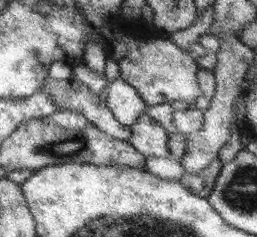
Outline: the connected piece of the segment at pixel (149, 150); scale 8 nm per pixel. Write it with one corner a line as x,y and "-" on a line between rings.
146,112
140,114
140,119
130,127
131,136
127,142
144,157
156,156
167,158
171,154
168,149
170,135
159,126

